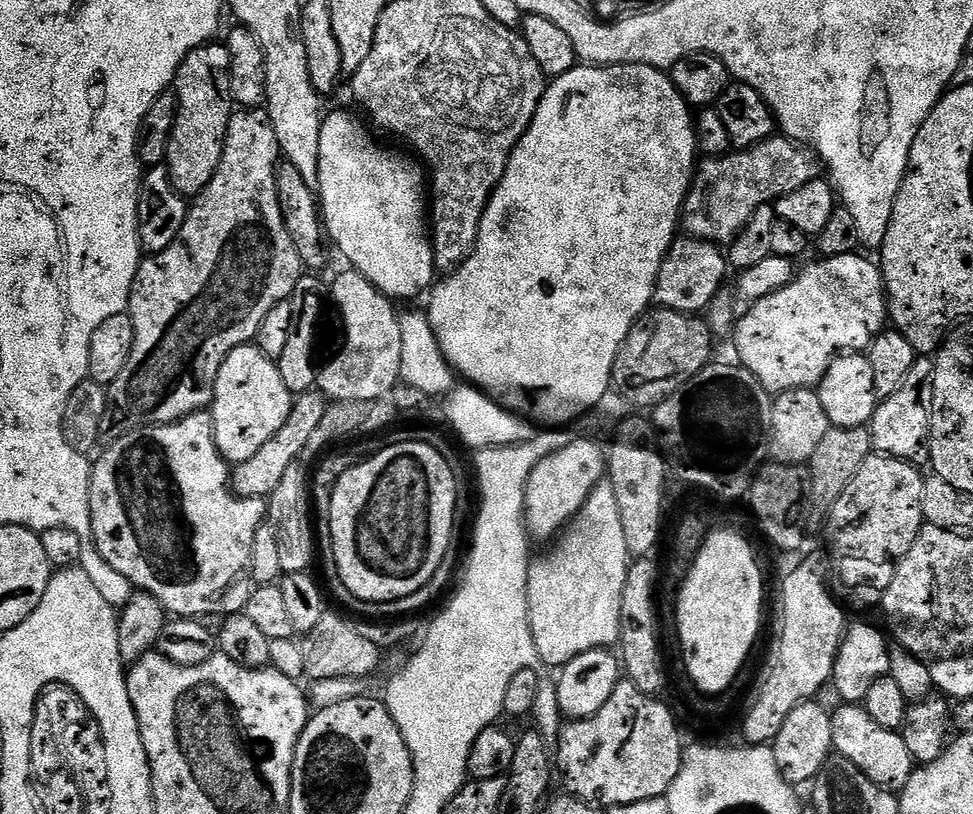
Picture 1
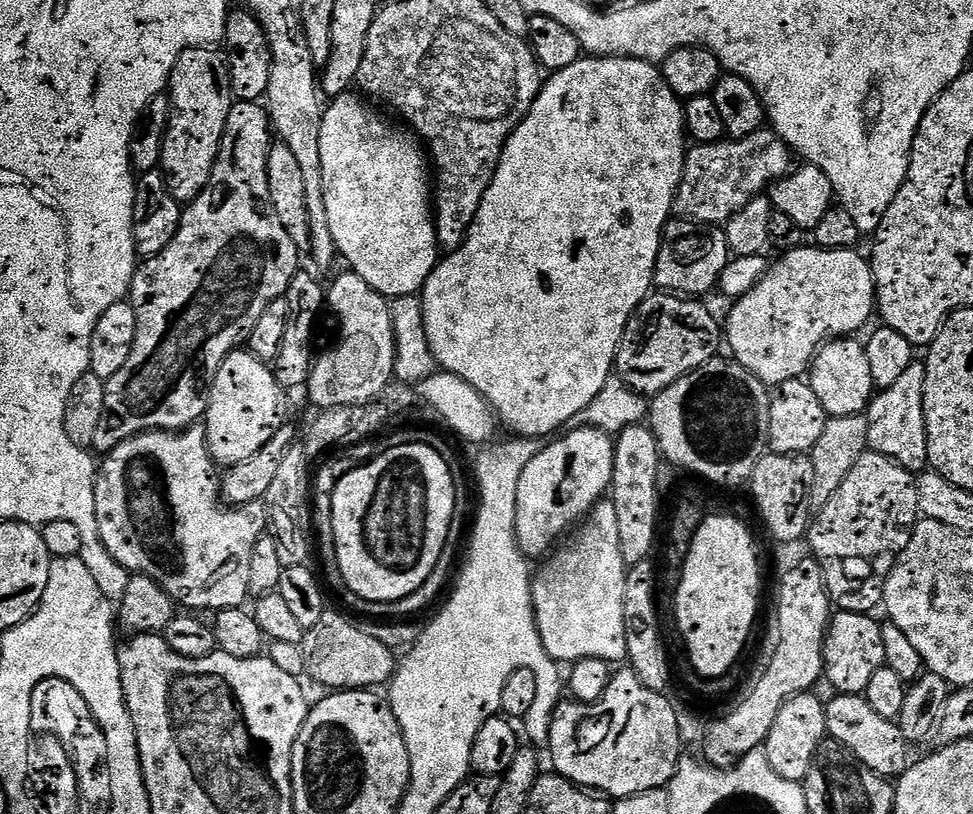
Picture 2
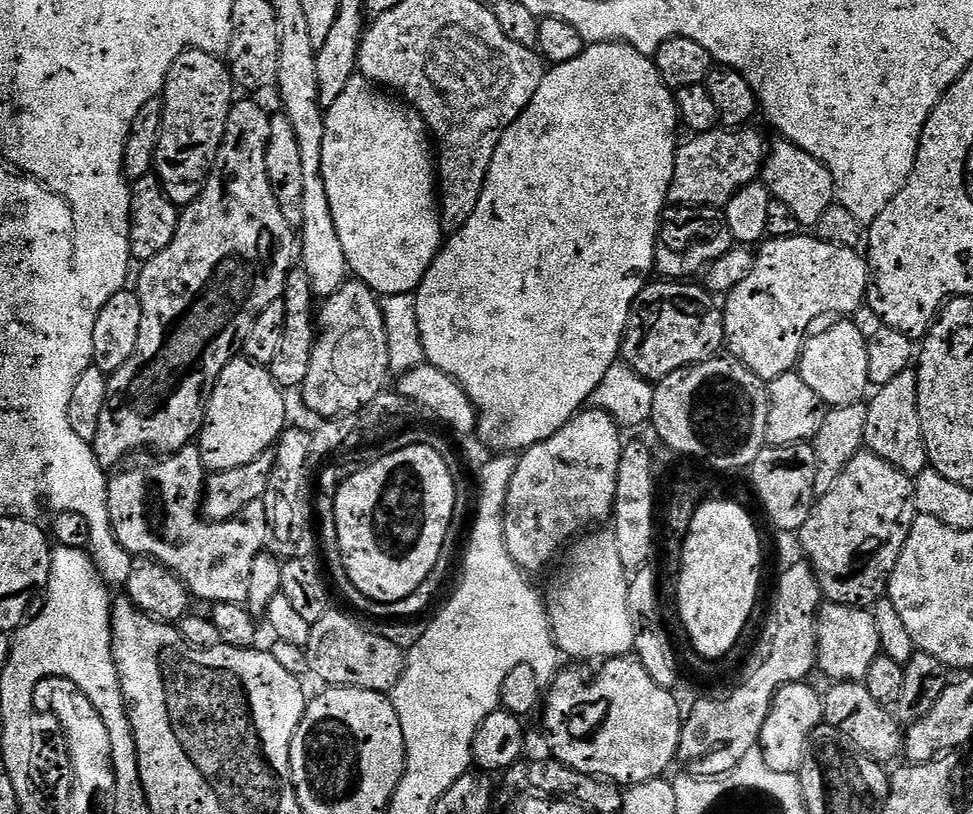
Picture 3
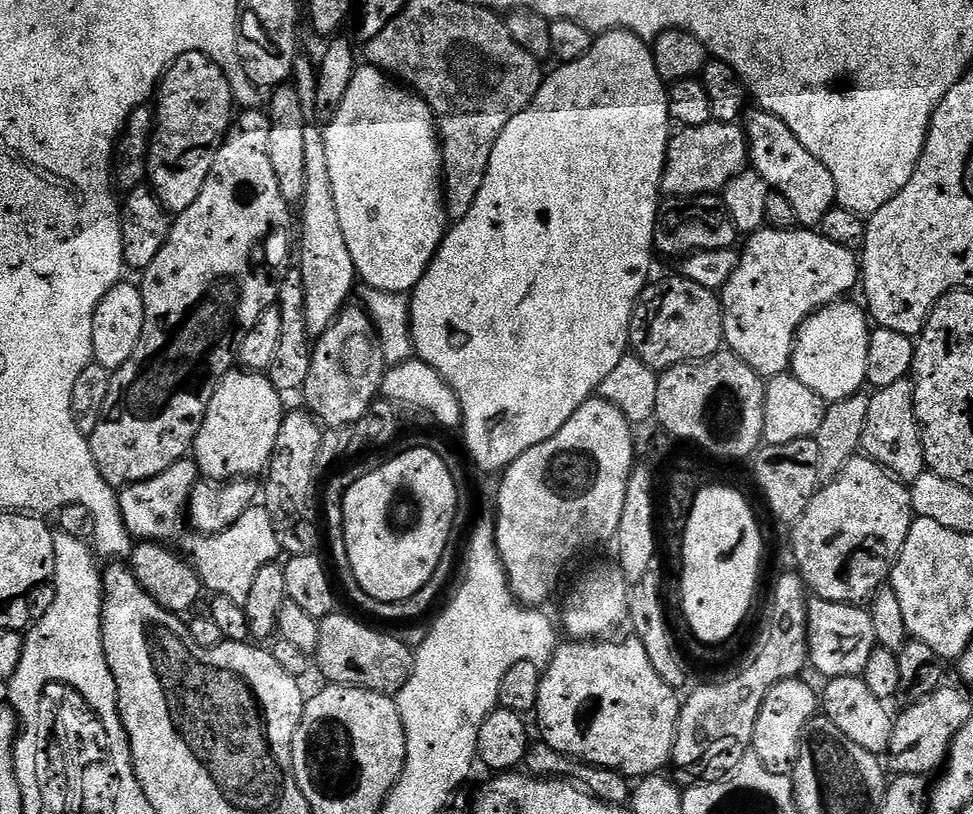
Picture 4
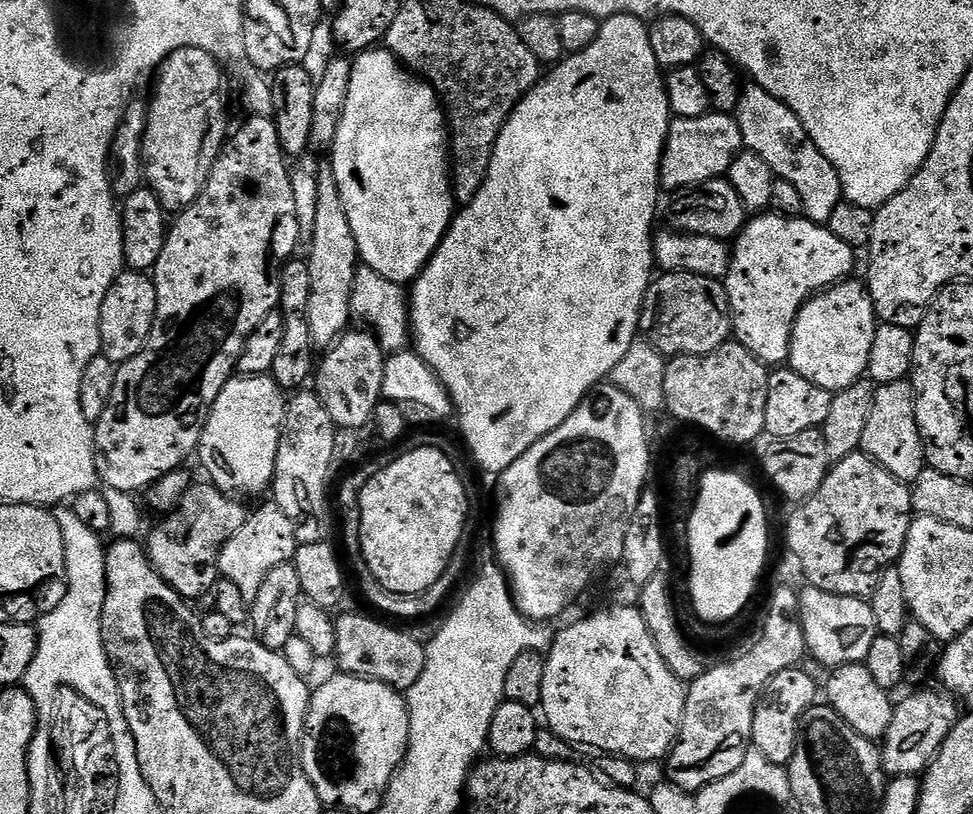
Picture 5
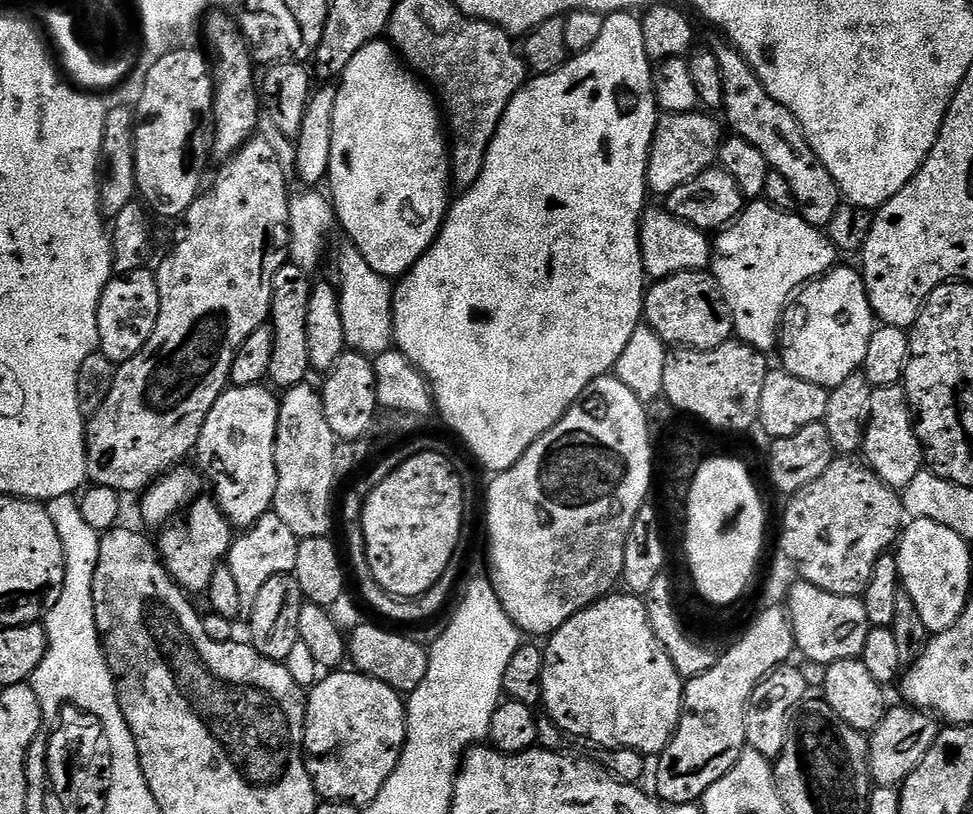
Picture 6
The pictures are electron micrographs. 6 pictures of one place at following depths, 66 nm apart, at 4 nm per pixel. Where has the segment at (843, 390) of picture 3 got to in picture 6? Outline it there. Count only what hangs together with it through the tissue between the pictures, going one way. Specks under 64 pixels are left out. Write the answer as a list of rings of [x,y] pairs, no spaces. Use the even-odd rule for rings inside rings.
[[[833,267],[831,272],[804,285],[796,293],[794,303],[784,310],[778,337],[778,353],[784,359],[783,371],[798,378],[806,378],[806,382],[821,384],[829,390],[837,388],[842,382],[846,382],[846,378],[857,375],[863,369],[866,350],[870,350],[870,338],[874,331],[874,313],[863,275],[857,269],[855,272],[852,268],[840,267]]]

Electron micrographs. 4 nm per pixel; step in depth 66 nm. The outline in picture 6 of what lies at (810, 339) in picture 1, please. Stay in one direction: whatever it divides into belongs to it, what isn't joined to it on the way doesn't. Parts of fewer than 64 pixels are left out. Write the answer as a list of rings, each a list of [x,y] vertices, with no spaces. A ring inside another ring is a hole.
[[[761,198],[751,201],[741,212],[739,218],[733,220],[727,228],[723,229],[715,237],[714,240],[714,255],[710,260],[710,275],[716,280],[716,285],[720,287],[721,292],[724,293],[724,301],[728,306],[728,312],[732,315],[732,326],[735,335],[738,337],[740,343],[748,344],[751,348],[756,348],[759,352],[768,354],[777,347],[778,337],[780,334],[780,325],[784,319],[784,310],[789,307],[790,301],[795,297],[796,293],[806,284],[811,284],[814,280],[819,280],[821,276],[832,271],[834,265],[837,263],[836,257],[838,257],[838,251],[835,245],[831,243],[828,236],[825,235],[821,229],[814,227],[804,219],[803,215],[797,214],[796,216],[792,212],[783,212],[780,208],[775,208],[772,204],[767,204],[767,199]]]

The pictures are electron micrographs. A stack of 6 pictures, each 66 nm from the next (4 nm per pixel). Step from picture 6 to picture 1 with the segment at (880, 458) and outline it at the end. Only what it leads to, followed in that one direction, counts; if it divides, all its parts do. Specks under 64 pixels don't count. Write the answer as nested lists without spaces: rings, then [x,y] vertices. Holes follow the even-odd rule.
[[[917,355],[914,366],[910,366],[910,374],[906,374],[906,382],[902,382],[902,386],[898,386],[898,390],[894,390],[890,398],[877,403],[870,431],[873,449],[879,455],[893,456],[917,466],[923,465],[923,460],[925,463],[929,459],[932,418],[926,403],[926,389],[932,378],[932,366],[933,361],[927,355]]]

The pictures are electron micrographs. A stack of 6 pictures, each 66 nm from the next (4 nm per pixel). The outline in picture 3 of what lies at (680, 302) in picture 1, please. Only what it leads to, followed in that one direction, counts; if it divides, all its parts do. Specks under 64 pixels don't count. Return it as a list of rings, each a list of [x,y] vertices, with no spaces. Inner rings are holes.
[[[687,206],[665,207],[664,215],[660,218],[660,232],[656,236],[656,267],[661,277],[672,282],[684,282],[696,278],[705,270],[711,268],[715,260],[720,260],[734,246],[730,226],[724,220],[720,208],[689,208]]]

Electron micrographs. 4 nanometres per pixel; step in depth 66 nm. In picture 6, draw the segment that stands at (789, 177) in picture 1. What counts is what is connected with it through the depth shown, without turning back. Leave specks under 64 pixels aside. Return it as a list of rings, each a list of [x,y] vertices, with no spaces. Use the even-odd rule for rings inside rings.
[[[703,111],[670,112],[656,122],[652,149],[648,155],[648,190],[653,197],[668,197],[678,186],[698,178],[717,163],[722,135],[720,128]]]

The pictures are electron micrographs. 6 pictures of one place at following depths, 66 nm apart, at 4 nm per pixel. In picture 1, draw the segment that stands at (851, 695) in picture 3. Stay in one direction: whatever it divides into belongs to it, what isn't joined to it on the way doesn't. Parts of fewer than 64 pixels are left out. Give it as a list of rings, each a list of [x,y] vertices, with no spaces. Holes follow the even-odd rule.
[[[845,702],[832,718],[832,746],[837,756],[845,756],[870,782],[889,790],[899,790],[906,786],[914,771],[914,761],[910,749],[906,747],[903,735],[897,729],[887,728],[874,718],[863,706],[856,702]]]

